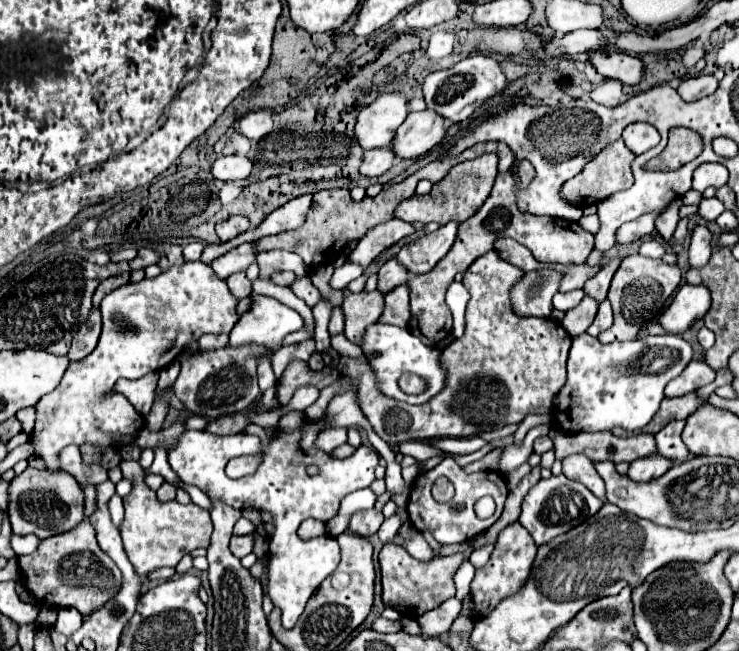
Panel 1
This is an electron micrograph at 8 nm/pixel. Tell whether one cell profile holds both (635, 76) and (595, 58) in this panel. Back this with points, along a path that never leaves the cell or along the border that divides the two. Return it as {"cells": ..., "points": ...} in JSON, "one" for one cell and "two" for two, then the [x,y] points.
{"cells":"one","points":[[615,68]]}

